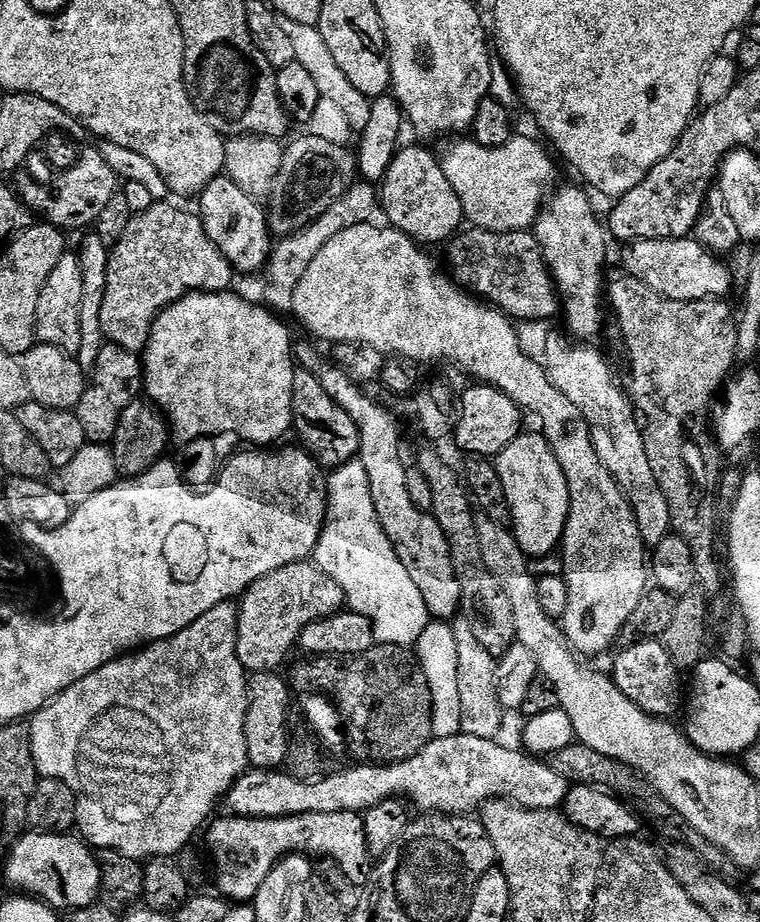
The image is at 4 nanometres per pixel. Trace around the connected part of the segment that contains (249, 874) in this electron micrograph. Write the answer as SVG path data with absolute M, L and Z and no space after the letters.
M358 813L290 816L267 822L253 822L248 818L239 822L228 820L220 820L216 825L213 823L207 832L208 848L216 863L216 884L220 887L218 892L229 902L255 901L273 868L289 854L307 854L312 858L329 856L336 860L340 867L337 869L353 882L360 882L370 863L367 838L364 837L364 817Z

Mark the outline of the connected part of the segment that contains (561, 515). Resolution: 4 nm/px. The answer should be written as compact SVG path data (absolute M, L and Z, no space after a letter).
M521 434L510 447L495 457L494 467L505 487L504 499L512 510L514 535L524 555L535 558L548 556L555 548L557 551L563 541L564 530L568 527L574 503L554 450L540 434Z

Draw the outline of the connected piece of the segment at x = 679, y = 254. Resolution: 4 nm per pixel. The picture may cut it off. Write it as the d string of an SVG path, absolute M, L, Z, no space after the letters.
M695 238L682 240L637 240L629 243L624 252L624 268L652 292L668 300L715 300L727 297L732 288L732 272L719 255L708 251Z

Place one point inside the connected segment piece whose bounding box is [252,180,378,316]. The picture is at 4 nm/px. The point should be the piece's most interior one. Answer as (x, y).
(289, 260)

